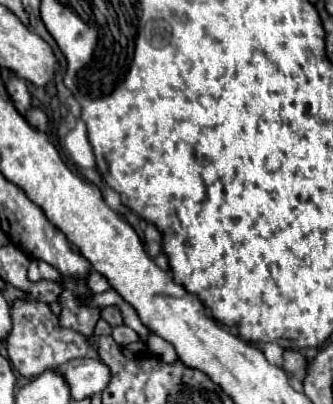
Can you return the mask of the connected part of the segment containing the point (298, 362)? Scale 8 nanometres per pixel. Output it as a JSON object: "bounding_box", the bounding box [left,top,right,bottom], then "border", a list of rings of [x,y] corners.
{"bounding_box":[283,351,307,379],"border":[[[285,351],[283,353],[283,359],[285,359],[285,369],[295,373],[299,379],[305,377],[305,371],[307,371],[307,359],[299,353],[299,351]]]}

